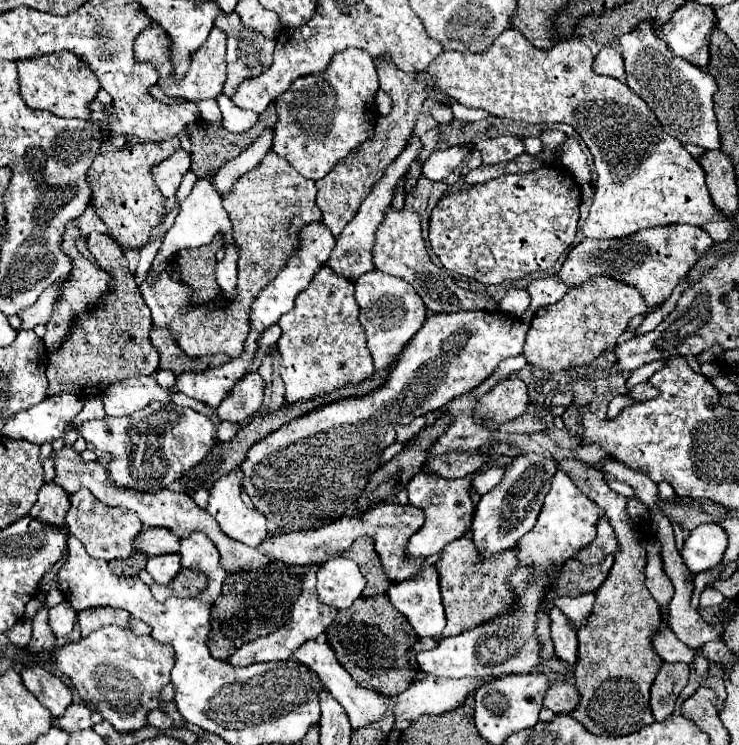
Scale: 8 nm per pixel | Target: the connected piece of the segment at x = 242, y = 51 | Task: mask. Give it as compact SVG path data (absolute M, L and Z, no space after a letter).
M236 11L228 13L228 15L218 15L216 27L226 33L226 63L228 63L226 71L228 71L228 79L224 83L224 95L230 97L236 91L238 83L264 73L272 65L272 51L274 51L276 43L272 39L260 35L258 31L252 31L252 29L244 27L244 23L240 23L240 15Z

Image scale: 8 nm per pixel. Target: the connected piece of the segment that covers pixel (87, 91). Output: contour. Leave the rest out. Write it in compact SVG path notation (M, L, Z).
M68 51L42 55L40 59L26 59L16 63L19 75L20 93L26 105L32 109L46 109L58 117L90 119L88 105L96 99L100 83L84 63Z

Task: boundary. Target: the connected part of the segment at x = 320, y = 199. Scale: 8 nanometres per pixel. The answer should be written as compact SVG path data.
M374 59L376 63L376 73L380 79L380 89L390 95L392 99L392 111L386 117L380 117L376 123L376 135L368 141L364 141L360 147L352 149L336 167L324 177L316 181L316 205L322 211L322 223L332 231L334 237L342 233L346 223L352 221L356 215L360 203L370 195L372 187L384 177L388 165L404 151L408 139L414 135L414 125L416 117L420 113L420 107L426 99L438 99L440 93L428 89L424 83L418 83L412 73L400 71L392 59Z

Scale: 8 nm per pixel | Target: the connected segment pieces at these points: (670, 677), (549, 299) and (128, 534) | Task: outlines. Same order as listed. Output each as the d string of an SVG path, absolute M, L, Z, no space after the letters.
M662 665L662 671L658 671L650 689L650 707L656 721L664 721L672 715L676 699L688 683L688 675L690 671L682 671L682 665Z
M546 275L542 279L530 281L528 283L528 293L532 297L532 303L530 303L528 311L524 313L524 317L530 319L540 307L560 301L568 291L570 291L570 287L556 275Z
M90 491L70 495L70 509L66 513L68 533L82 541L86 553L94 559L128 559L132 555L132 541L142 531L142 523L134 511L122 507L108 507L100 503Z

